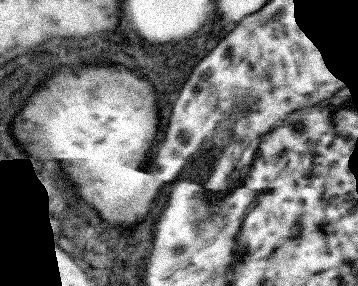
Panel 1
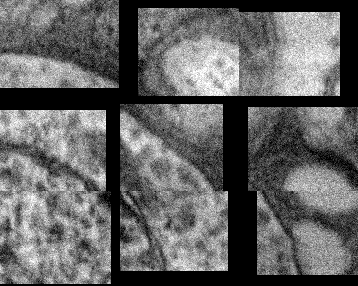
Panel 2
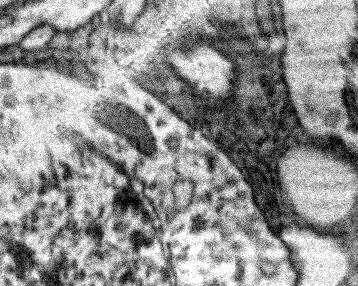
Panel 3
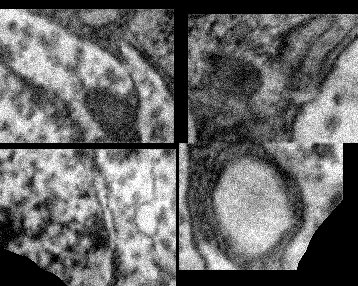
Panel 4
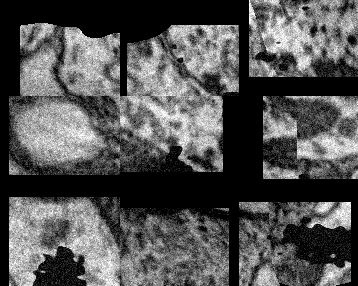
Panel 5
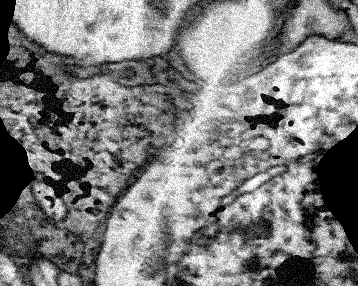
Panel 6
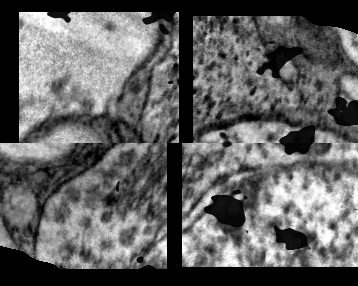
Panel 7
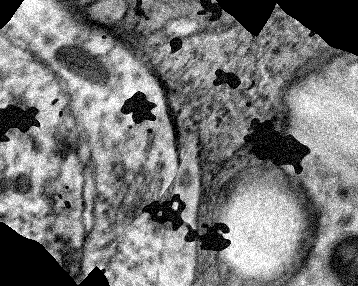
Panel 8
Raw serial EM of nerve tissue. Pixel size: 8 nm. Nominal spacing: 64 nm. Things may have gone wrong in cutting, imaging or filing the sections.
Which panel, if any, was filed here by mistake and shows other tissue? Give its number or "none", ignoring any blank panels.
none

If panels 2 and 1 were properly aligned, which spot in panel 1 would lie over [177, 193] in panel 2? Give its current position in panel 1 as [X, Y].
[220, 110]

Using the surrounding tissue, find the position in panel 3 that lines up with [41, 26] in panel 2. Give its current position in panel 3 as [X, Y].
[36, 41]

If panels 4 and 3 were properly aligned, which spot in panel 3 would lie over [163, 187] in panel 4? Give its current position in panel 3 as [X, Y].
[207, 186]

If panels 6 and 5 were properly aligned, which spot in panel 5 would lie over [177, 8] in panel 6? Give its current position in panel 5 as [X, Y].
[47, 209]

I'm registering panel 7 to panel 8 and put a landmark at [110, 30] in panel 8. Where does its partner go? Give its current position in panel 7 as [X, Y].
[330, 129]

